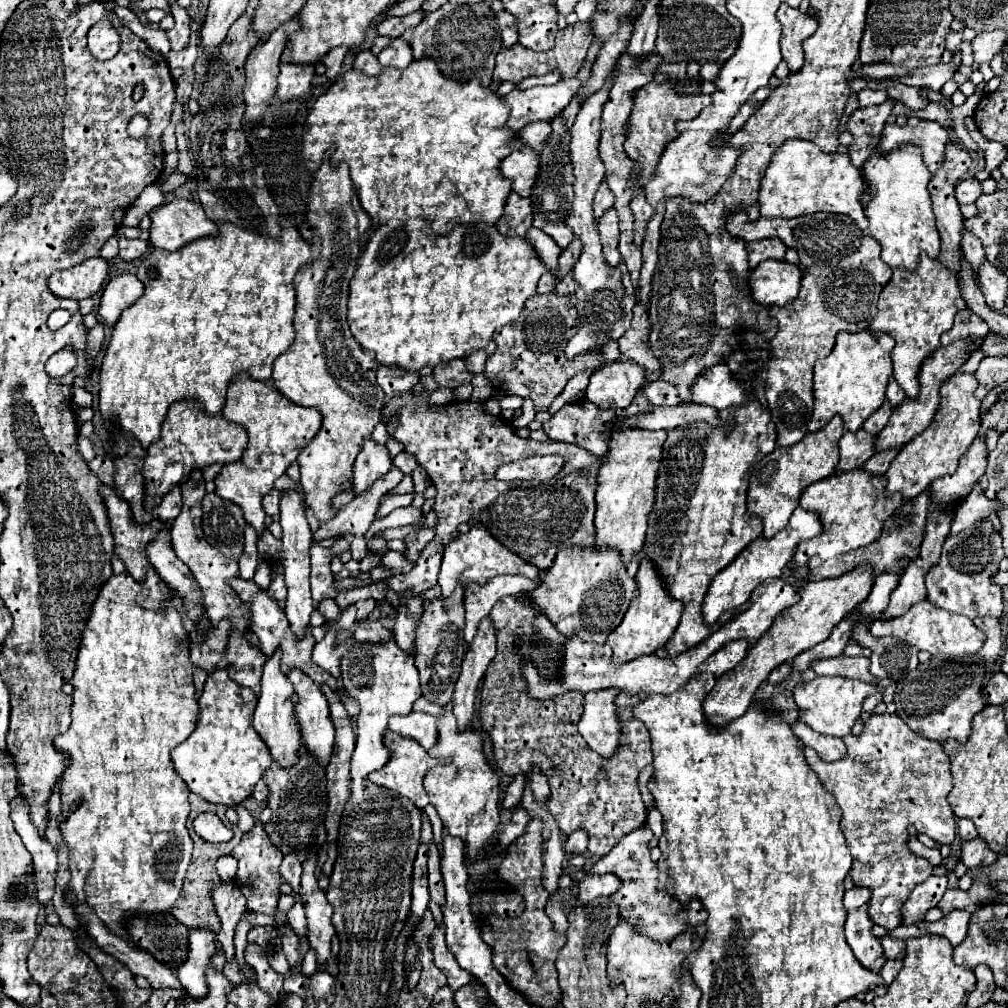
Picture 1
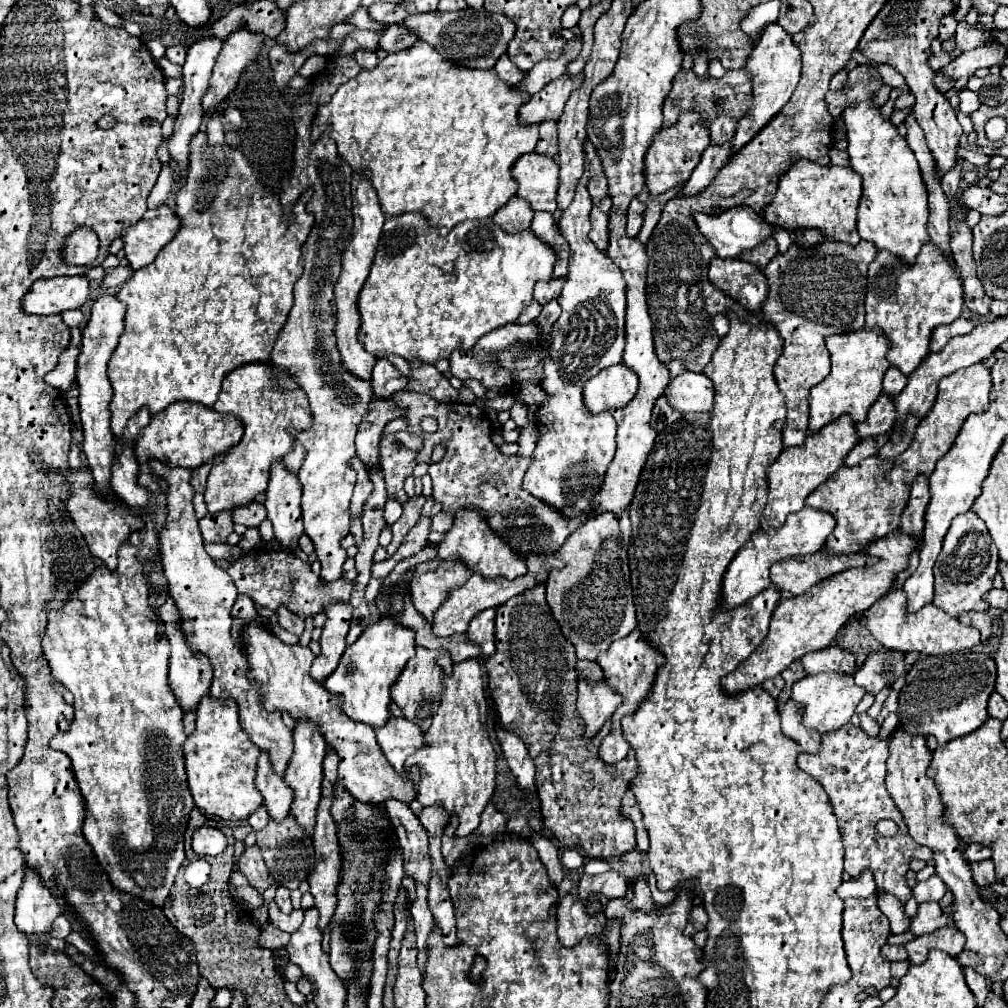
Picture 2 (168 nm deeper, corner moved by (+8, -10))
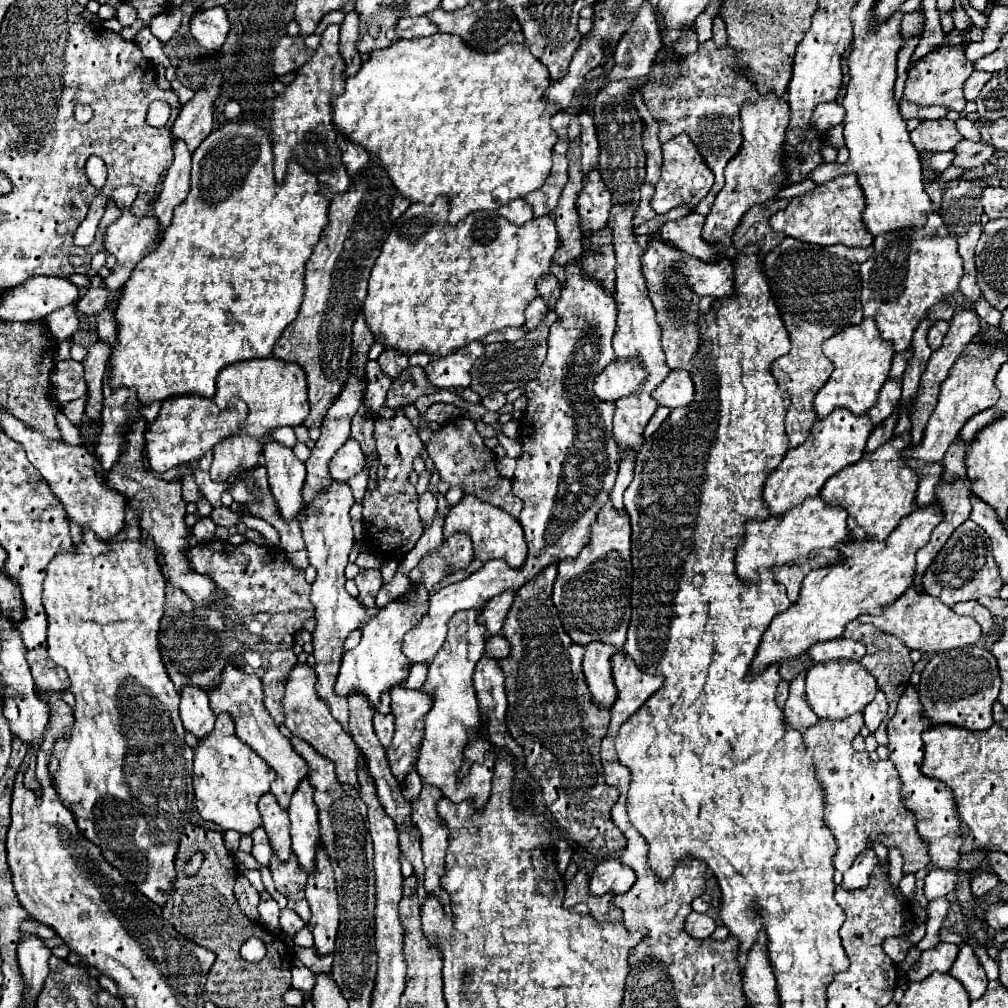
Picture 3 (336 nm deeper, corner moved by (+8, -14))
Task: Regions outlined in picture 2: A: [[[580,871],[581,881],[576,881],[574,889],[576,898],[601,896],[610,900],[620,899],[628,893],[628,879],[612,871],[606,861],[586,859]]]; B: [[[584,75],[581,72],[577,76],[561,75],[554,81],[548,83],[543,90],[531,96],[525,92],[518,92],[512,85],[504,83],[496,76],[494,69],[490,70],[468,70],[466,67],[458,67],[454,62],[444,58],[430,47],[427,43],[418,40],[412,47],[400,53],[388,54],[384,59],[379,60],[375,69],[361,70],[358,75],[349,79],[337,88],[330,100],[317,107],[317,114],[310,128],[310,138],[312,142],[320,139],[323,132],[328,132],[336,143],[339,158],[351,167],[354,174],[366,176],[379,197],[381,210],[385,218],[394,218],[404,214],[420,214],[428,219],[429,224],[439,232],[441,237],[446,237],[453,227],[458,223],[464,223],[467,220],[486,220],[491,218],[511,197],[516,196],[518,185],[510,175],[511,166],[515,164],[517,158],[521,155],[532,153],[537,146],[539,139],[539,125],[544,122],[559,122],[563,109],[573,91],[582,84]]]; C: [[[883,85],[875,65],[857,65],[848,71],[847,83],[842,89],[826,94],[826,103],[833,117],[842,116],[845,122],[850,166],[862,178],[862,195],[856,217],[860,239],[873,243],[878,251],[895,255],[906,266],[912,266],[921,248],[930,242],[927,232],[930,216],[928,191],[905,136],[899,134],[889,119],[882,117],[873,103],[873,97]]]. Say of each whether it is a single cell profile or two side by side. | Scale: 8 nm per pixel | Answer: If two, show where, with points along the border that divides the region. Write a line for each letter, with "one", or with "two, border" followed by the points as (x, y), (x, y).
A: two, border (610, 870), (598, 874), (581, 873)
B: two, border (532, 96), (519, 106), (517, 118), (524, 125), (533, 125), (535, 123), (538, 125)
C: two, border (872, 99), (870, 98), (848, 106), (842, 112), (842, 115)

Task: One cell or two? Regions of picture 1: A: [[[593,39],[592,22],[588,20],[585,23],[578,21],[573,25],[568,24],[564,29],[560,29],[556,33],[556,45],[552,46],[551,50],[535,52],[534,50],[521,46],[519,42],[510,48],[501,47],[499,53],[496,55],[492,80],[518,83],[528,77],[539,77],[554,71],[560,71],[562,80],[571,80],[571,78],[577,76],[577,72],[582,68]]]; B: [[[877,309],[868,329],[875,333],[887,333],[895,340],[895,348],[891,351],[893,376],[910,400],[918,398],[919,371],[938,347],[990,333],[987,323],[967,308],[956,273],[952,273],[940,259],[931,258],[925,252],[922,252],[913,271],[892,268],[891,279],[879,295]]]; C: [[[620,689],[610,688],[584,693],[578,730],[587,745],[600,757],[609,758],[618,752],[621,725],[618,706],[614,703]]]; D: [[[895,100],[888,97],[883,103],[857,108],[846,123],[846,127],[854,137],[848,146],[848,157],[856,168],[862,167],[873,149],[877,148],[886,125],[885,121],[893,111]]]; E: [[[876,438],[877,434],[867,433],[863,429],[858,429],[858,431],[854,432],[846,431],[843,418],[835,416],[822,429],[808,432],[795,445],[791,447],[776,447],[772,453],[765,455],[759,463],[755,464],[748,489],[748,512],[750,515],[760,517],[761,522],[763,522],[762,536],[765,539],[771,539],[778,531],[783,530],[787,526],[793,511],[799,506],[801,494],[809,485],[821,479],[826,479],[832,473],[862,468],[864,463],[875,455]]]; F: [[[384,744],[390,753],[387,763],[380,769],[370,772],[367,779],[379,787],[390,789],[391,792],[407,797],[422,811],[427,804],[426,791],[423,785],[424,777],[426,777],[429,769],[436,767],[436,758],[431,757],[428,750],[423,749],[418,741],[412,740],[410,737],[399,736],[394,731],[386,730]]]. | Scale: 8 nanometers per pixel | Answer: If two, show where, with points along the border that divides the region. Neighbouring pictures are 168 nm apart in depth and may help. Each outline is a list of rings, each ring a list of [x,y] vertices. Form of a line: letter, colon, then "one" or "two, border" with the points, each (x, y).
A: one
B: two, border (966, 308), (959, 310), (954, 315), (951, 327), (939, 338), (939, 342), (942, 345)
C: one
D: one
E: two, border (846, 431), (838, 440), (839, 459), (835, 467), (836, 471)
F: one

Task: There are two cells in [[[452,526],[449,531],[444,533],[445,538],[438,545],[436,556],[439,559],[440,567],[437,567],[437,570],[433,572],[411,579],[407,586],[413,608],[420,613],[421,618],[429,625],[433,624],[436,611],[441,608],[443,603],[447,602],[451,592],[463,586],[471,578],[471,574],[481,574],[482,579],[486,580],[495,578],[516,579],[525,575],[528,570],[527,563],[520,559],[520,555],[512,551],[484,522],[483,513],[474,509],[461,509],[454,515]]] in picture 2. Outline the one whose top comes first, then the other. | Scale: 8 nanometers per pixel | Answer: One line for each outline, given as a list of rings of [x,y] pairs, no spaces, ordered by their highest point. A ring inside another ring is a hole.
[[[461,509],[453,518],[453,527],[445,532],[438,545],[436,556],[439,562],[458,561],[468,567],[472,574],[481,574],[482,579],[516,579],[527,573],[527,563],[512,551],[484,522],[484,514],[474,509]]]
[[[458,561],[440,562],[437,570],[413,578],[408,593],[413,608],[424,622],[433,624],[436,611],[450,598],[451,592],[471,578],[472,571]]]

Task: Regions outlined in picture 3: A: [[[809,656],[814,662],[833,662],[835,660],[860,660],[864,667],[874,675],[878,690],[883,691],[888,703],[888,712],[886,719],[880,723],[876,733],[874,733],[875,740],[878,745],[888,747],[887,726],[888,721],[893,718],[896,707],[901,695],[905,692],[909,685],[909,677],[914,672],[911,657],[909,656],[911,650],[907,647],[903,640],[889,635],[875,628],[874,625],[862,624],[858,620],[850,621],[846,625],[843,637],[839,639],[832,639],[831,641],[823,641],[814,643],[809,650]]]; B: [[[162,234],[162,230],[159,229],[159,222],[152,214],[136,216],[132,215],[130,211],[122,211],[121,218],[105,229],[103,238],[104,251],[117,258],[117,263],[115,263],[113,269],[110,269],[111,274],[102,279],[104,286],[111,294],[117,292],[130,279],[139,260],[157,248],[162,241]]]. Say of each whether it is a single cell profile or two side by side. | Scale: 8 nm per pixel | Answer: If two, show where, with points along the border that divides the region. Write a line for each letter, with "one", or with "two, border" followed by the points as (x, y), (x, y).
A: two, border (843, 637), (859, 640), (865, 646), (861, 659)
B: one

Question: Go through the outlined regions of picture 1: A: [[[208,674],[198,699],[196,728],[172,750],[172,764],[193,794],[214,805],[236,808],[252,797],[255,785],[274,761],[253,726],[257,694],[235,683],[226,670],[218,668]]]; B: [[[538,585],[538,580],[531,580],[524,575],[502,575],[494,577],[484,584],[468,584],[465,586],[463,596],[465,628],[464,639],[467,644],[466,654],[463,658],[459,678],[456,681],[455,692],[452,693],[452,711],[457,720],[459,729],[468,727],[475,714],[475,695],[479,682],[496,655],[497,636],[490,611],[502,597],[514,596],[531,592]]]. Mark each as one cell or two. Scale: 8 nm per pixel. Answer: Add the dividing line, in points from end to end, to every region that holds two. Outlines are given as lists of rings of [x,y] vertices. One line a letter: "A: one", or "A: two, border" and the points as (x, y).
A: one
B: two, border (489, 614), (478, 623), (476, 633), (467, 644)

